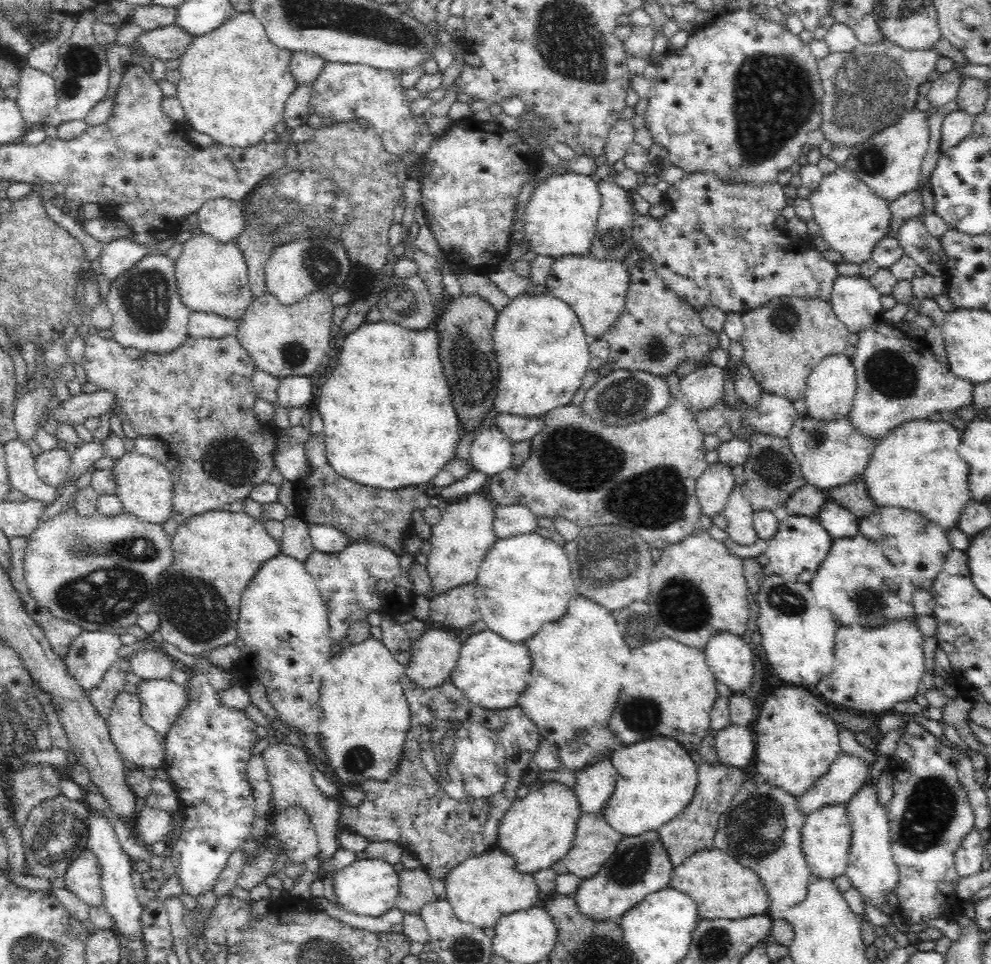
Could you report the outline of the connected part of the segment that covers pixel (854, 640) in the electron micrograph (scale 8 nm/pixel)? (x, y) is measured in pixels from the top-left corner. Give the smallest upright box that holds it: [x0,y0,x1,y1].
[816,620,924,714]

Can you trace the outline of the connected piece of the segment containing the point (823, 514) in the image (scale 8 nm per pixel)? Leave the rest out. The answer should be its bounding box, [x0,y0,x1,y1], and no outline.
[816,500,861,539]

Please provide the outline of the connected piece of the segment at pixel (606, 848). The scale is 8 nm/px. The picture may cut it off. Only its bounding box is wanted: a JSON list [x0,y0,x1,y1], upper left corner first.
[562,812,623,879]

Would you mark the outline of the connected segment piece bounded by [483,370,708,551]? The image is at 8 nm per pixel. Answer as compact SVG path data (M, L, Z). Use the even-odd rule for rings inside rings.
M675 370L666 377L670 391L672 391L672 400L670 400L670 406L654 416L648 417L646 420L640 422L629 422L621 427L611 427L610 425L599 422L598 419L590 418L590 415L586 415L586 411L582 411L578 405L568 405L555 408L548 411L543 416L544 426L540 429L540 432L533 436L529 443L531 444L531 451L529 458L523 462L518 468L506 468L506 471L500 472L494 478L490 478L487 485L484 487L484 495L486 495L490 502L493 502L494 506L513 506L521 505L530 509L530 512L537 517L537 519L548 519L554 521L556 518L563 518L571 523L576 524L581 528L594 527L595 525L615 525L620 526L636 533L636 535L642 537L649 550L661 550L676 544L682 540L685 540L688 536L691 536L697 530L698 522L702 516L700 503L695 494L695 485L698 478L702 475L702 472L708 468L705 461L705 453L702 446L702 434L694 422L693 416L689 413L689 409L685 407L685 400L682 400L682 392L680 390L679 376Z

